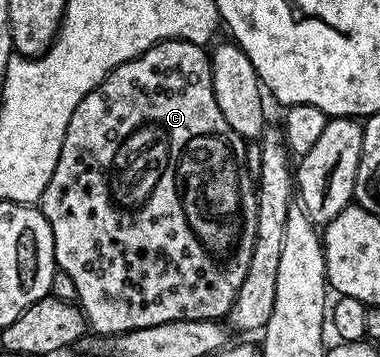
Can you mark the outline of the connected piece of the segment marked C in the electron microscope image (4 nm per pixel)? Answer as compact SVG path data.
M159 41L154 47L150 47L142 55L114 67L110 75L94 91L74 107L74 115L70 115L70 123L66 127L66 135L62 139L62 151L58 155L57 166L54 167L53 175L42 191L38 202L40 214L50 223L50 231L54 235L54 255L56 267L59 272L70 275L74 283L74 291L78 298L78 304L87 328L93 333L99 333L105 337L112 337L116 333L129 333L138 331L142 327L158 327L158 323L170 323L171 321L215 321L227 318L232 310L234 299L242 287L242 279L246 279L246 271L250 267L252 252L250 247L256 243L246 243L240 249L240 255L236 261L230 263L220 273L214 273L214 265L206 259L198 243L194 241L190 233L190 223L194 223L190 215L190 203L188 197L216 197L216 189L224 187L226 179L232 179L240 185L254 185L254 177L251 172L244 170L244 145L245 138L240 137L222 119L222 111L218 111L218 103L214 99L212 90L212 59L209 50L202 45L195 45L189 41Z

